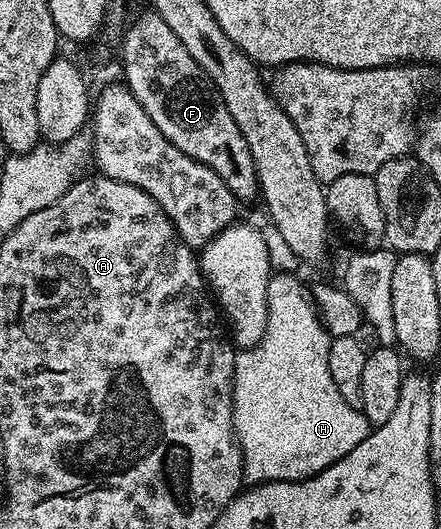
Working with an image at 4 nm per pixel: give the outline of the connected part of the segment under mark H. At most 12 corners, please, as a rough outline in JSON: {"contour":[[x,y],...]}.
{"contour":[[297,272],[234,358],[242,480],[305,481],[372,428]]}

